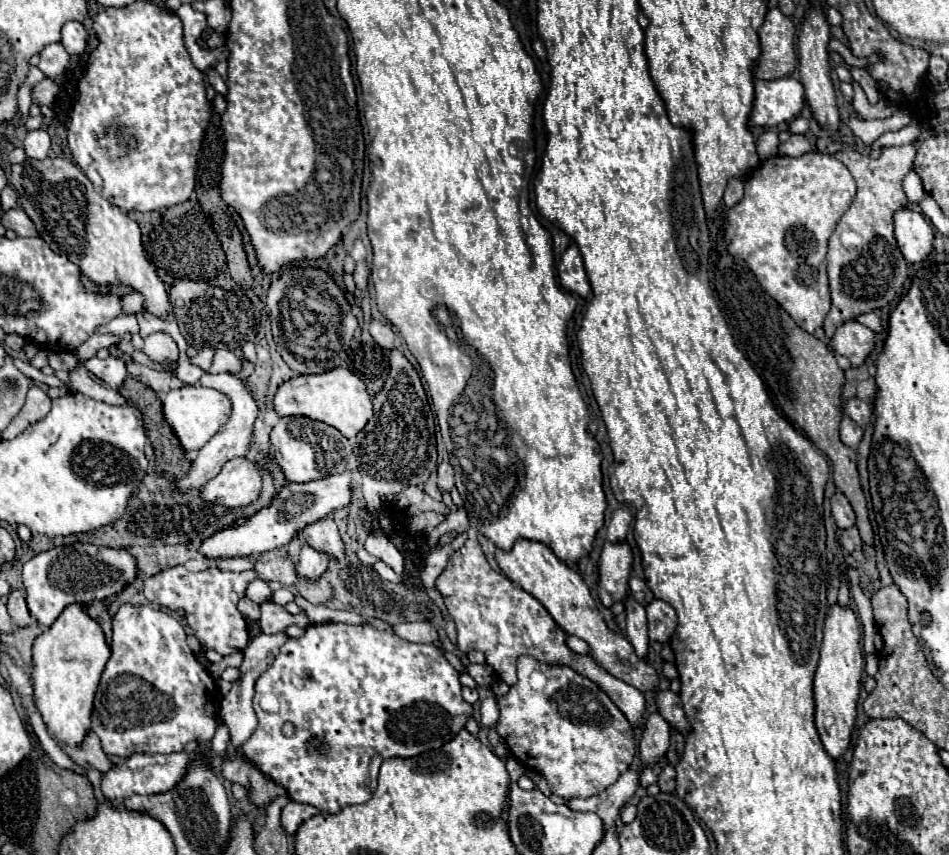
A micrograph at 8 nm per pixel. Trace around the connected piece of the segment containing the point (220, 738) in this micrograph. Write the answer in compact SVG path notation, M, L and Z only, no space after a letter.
M221 725L221 727L217 729L217 733L215 733L215 737L211 739L211 749L213 749L215 753L223 753L227 745L229 745L229 731L227 731L225 725Z

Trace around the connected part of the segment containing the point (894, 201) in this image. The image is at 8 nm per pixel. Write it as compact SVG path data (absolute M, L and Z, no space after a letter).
M921 139L903 147L887 147L877 159L865 157L859 151L835 153L835 157L851 171L857 183L857 195L829 239L827 271L831 285L831 311L823 323L827 339L833 337L837 325L855 321L861 313L883 309L889 303L899 301L903 295L909 269L893 235L893 213L907 205L901 181L913 169L913 157L919 143Z

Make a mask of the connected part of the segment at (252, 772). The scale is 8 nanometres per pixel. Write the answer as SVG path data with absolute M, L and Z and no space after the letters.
M243 757L225 759L221 765L221 773L227 781L243 785L247 791L247 799L257 807L267 807L279 795L285 795L285 789L269 781L255 765L245 761Z

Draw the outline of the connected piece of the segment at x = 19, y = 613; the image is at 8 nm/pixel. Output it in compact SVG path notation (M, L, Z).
M17 589L11 591L11 595L9 595L7 611L9 611L9 615L11 615L11 619L13 619L13 623L15 623L17 627L27 627L27 625L33 623L31 613L29 613L27 603L25 603L25 597L23 597L23 593L17 591Z

